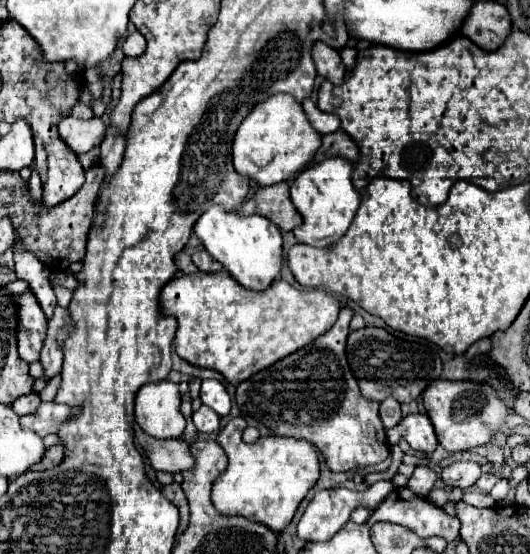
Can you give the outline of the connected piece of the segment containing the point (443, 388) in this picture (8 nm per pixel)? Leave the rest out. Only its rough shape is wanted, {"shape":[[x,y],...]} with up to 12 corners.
{"shape":[[436,380],[422,402],[448,452],[486,444],[508,406],[490,384]]}

